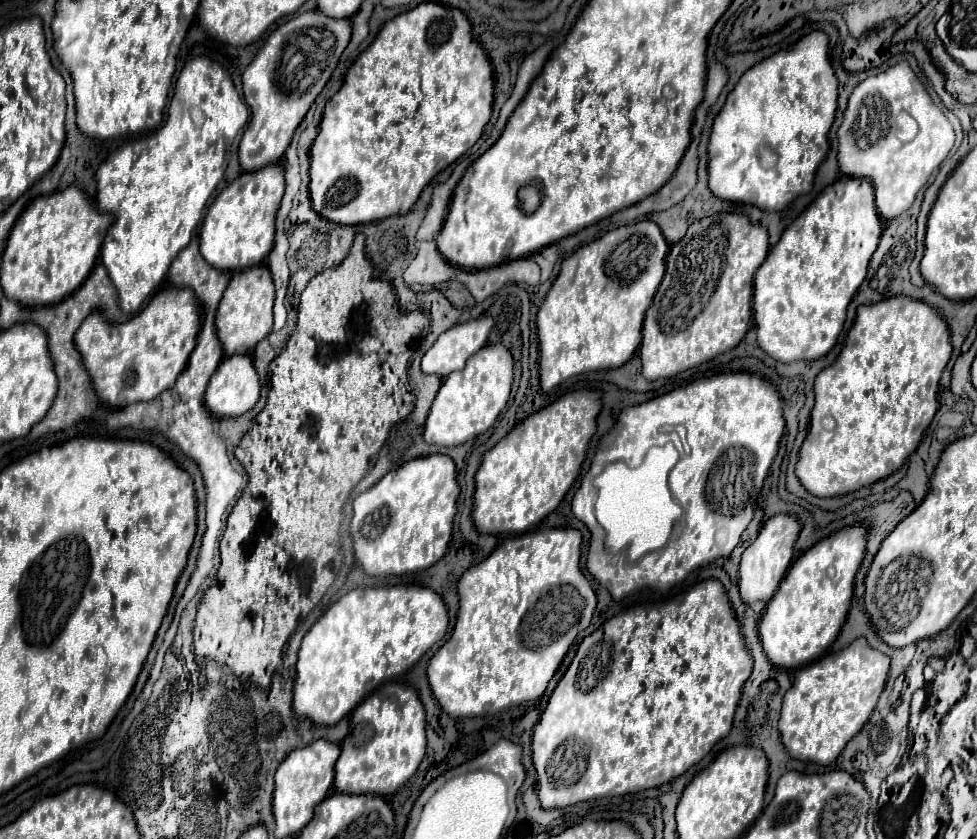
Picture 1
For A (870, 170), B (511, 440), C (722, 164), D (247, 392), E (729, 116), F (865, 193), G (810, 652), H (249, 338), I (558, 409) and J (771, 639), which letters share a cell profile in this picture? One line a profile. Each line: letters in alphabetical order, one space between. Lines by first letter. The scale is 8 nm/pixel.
A
B I
C E
D
F
G J
H

